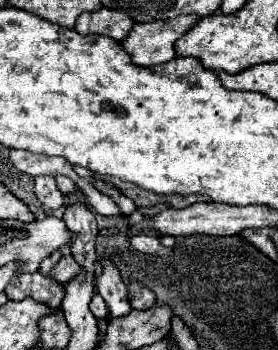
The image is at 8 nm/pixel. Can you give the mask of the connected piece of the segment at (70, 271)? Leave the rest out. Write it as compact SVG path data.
M63 256L63 258L57 262L55 270L53 270L55 280L57 280L57 282L63 282L63 284L71 282L71 280L73 280L75 276L79 276L81 272L83 272L83 268L79 268L79 262L77 262L73 256Z

